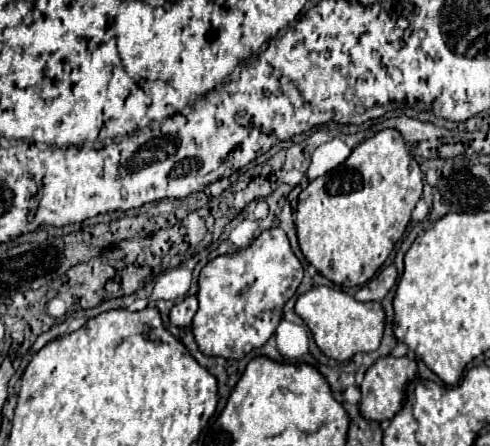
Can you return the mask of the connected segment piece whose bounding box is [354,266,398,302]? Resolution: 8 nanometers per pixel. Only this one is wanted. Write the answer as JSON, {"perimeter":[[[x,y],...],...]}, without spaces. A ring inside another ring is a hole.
{"perimeter":[[[386,266],[384,270],[380,270],[368,284],[364,284],[356,294],[354,298],[360,300],[360,302],[370,302],[370,300],[382,300],[388,290],[394,286],[398,274],[396,274],[396,268],[394,266]]]}

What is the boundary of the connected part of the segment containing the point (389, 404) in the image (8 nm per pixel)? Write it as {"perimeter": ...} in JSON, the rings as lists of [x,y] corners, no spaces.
{"perimeter":[[[382,356],[378,358],[364,374],[364,382],[360,384],[360,392],[362,392],[362,398],[360,398],[360,414],[366,418],[366,420],[376,420],[376,422],[382,422],[382,420],[392,420],[394,414],[402,408],[402,400],[404,400],[404,390],[406,390],[406,384],[416,376],[416,362],[408,356],[402,356],[402,358],[394,358],[394,356]]]}

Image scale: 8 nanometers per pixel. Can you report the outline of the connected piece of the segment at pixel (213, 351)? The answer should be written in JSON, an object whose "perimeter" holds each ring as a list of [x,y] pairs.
{"perimeter":[[[274,226],[264,230],[258,238],[250,242],[248,248],[242,248],[234,254],[222,254],[210,260],[198,276],[198,312],[192,322],[192,332],[196,344],[206,356],[222,358],[244,358],[254,348],[260,348],[274,334],[274,326],[282,320],[282,306],[290,296],[294,296],[298,284],[302,282],[302,264],[290,248],[288,236],[282,228]]]}

